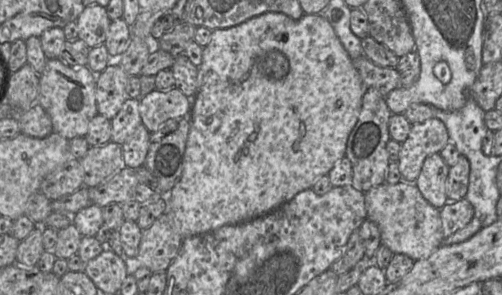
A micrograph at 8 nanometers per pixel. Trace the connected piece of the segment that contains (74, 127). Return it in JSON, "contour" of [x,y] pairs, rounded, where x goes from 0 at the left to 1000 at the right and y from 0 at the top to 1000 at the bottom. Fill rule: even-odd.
{"contour":[[[96,200],[80,251],[76,353],[98,390],[106,444],[133,475],[169,464],[181,403],[195,386],[191,258],[173,224],[143,227],[120,200]]]}

